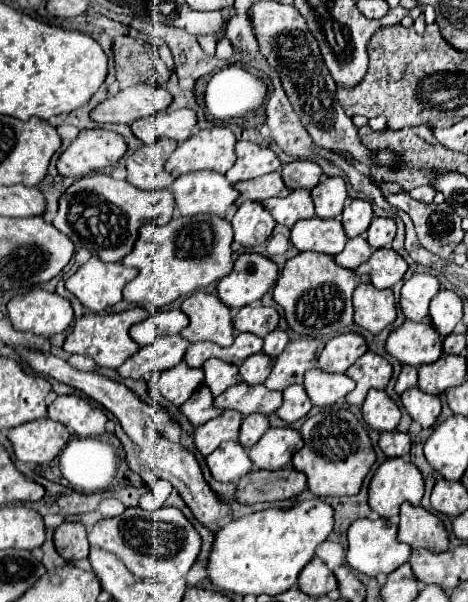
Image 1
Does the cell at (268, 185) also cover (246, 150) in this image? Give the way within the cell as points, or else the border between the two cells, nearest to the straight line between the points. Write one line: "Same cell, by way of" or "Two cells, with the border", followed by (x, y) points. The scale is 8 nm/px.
Two cells, with the border (233, 184), (240, 181), (257, 179), (258, 177), (263, 177), (268, 173), (277, 172)

